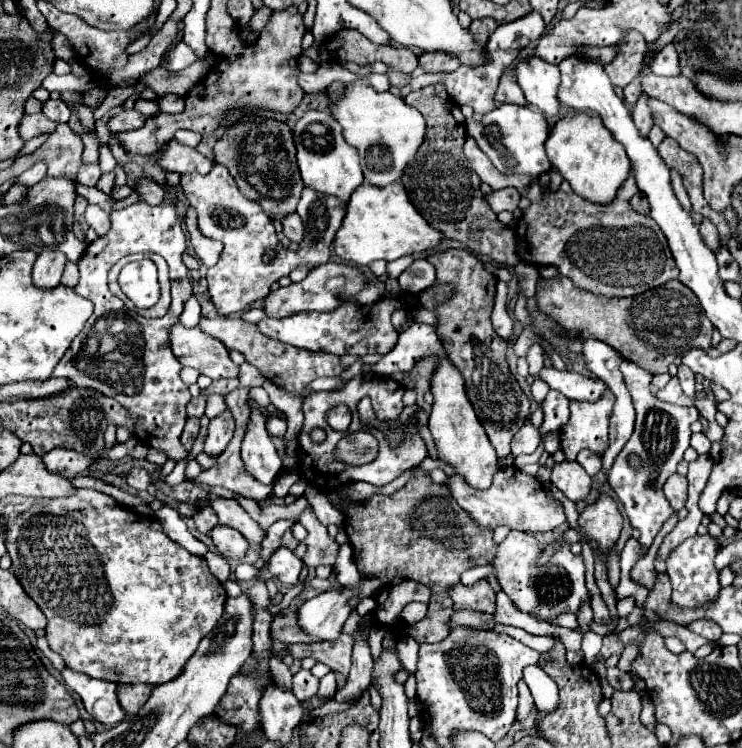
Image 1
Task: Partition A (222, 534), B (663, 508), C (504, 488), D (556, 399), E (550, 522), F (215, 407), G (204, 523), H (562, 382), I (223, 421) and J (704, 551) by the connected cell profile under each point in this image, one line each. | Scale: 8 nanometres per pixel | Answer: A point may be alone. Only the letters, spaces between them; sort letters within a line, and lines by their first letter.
A
B
C E
D
F
G
H
I
J

